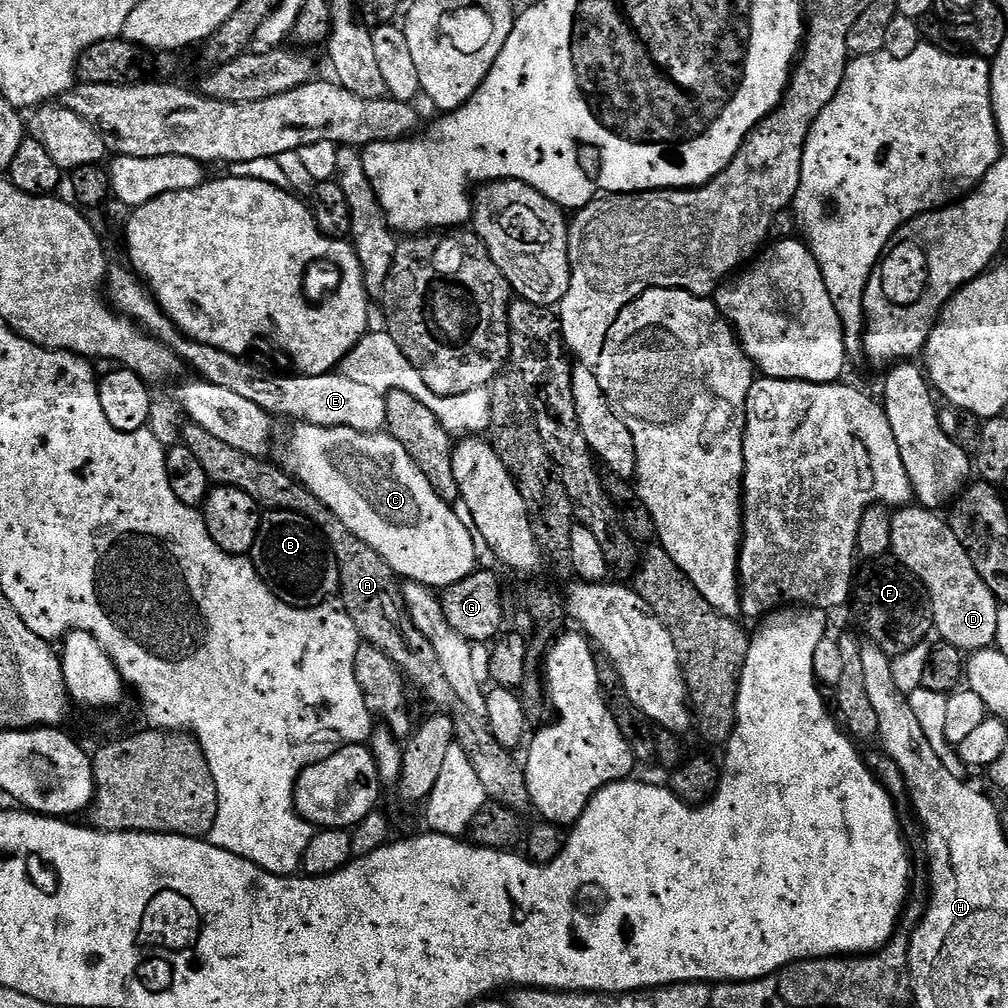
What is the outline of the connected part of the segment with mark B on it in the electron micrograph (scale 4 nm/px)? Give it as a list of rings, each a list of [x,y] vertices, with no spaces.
[[[265,511],[260,518],[258,538],[250,559],[264,585],[291,608],[317,608],[319,604],[329,603],[339,593],[340,575],[336,560],[312,521],[305,520],[297,512]]]

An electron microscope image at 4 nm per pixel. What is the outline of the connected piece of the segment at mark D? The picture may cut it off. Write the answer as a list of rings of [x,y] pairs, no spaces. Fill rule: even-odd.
[[[904,506],[892,512],[890,542],[908,547],[907,563],[918,567],[918,575],[932,601],[932,626],[945,644],[952,644],[965,654],[980,652],[996,643],[998,610],[1001,605],[974,570],[970,554],[954,534],[951,523],[939,511],[919,506]]]

